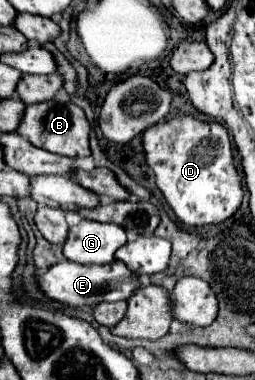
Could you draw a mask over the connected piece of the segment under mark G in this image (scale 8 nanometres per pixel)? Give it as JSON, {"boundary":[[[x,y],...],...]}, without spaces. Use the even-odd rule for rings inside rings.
{"boundary":[[[82,220],[78,226],[72,226],[64,244],[64,256],[78,264],[110,264],[120,246],[126,244],[126,230],[114,224],[102,224],[94,220]]]}

